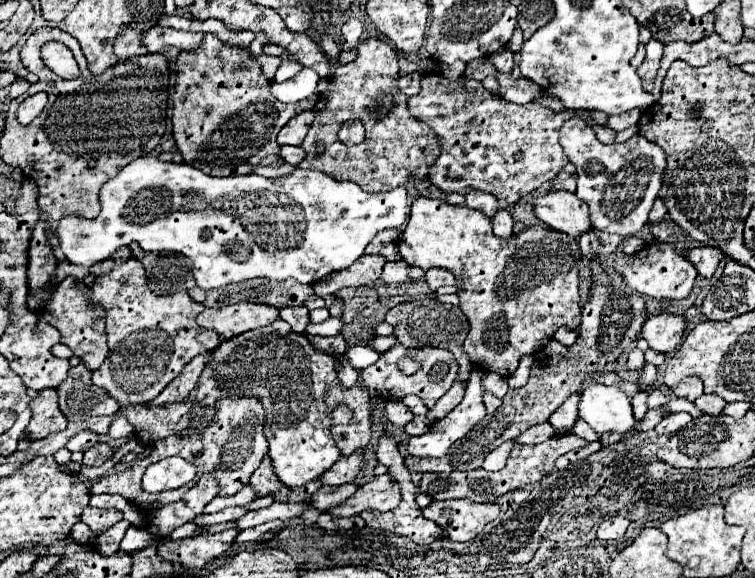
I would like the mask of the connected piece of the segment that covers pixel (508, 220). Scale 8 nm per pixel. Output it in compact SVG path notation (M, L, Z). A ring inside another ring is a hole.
M499 210L493 216L493 234L497 238L511 238L511 228L513 228L513 218L507 210Z

